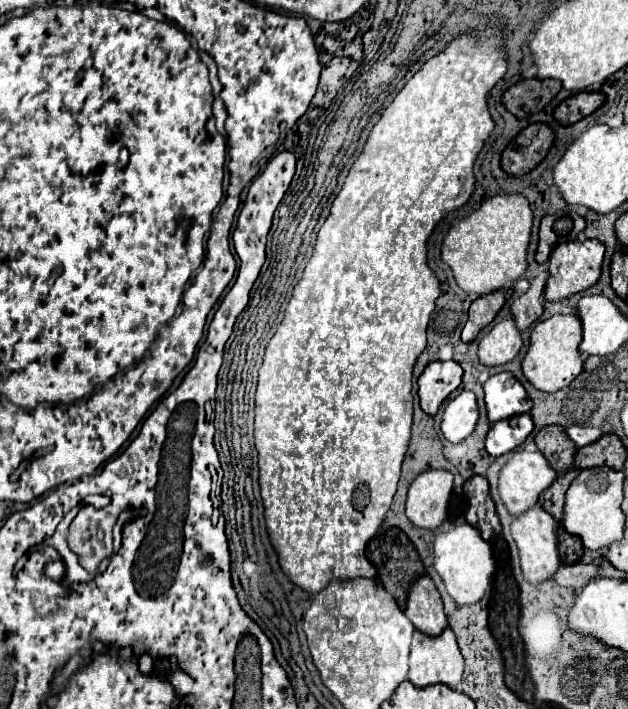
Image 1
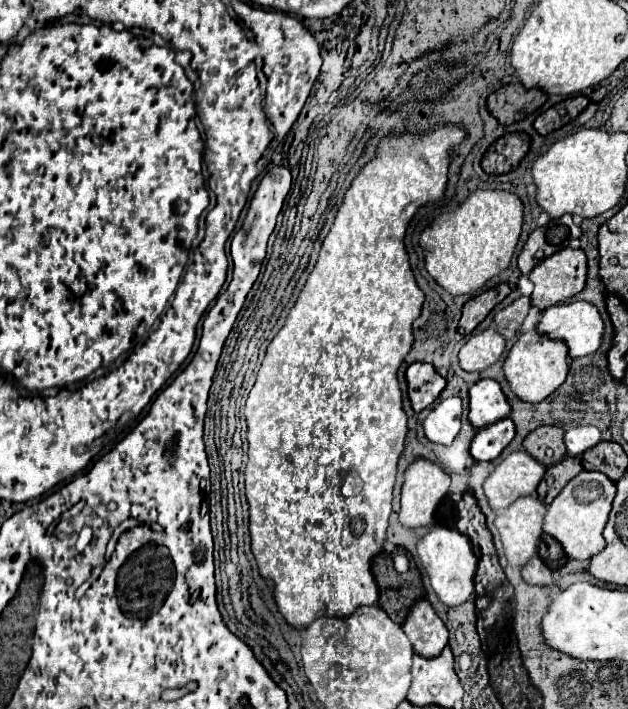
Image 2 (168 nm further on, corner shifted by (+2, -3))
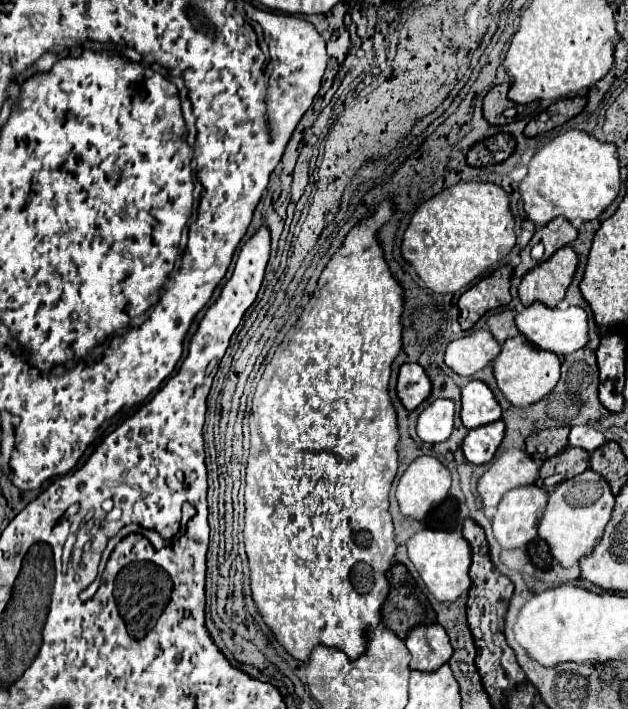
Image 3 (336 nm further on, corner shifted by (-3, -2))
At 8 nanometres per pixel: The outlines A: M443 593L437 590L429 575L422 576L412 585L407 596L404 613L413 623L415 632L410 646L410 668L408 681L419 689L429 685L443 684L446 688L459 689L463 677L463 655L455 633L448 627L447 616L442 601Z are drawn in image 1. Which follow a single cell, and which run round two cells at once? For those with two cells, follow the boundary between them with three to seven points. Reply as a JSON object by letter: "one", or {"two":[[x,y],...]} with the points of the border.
{"A":{"two":[[447,625],[440,633],[434,636],[419,630],[416,631]]}}

